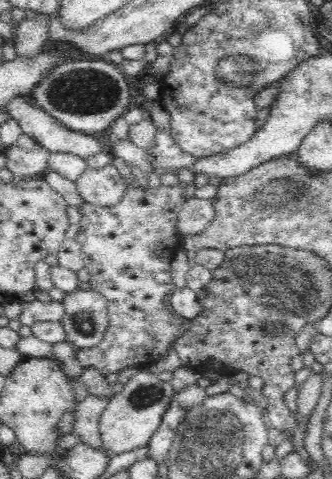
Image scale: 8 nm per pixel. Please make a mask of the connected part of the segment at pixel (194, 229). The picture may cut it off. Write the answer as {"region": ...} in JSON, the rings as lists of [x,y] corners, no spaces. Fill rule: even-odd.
{"region":[[[190,197],[178,216],[178,229],[187,234],[201,234],[215,218],[215,207],[211,199]]]}

